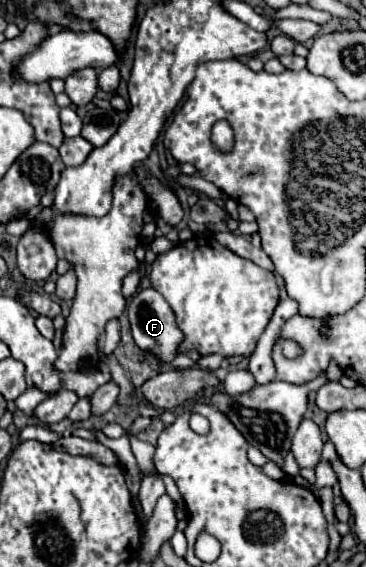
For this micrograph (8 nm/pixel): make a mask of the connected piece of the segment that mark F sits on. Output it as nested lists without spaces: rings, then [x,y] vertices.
[[[146,288],[134,294],[132,302],[128,304],[128,316],[130,316],[134,342],[144,352],[156,356],[160,362],[166,362],[166,364],[170,364],[178,356],[178,348],[184,342],[184,332],[178,328],[176,316],[160,292],[156,292],[154,288]]]

